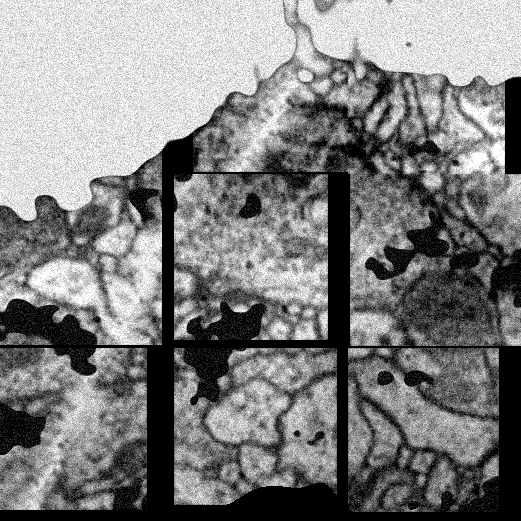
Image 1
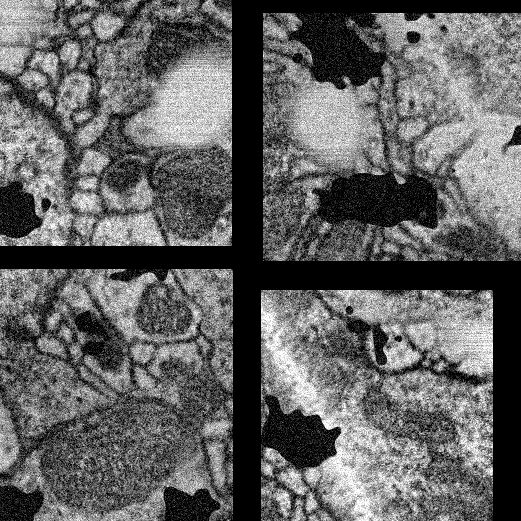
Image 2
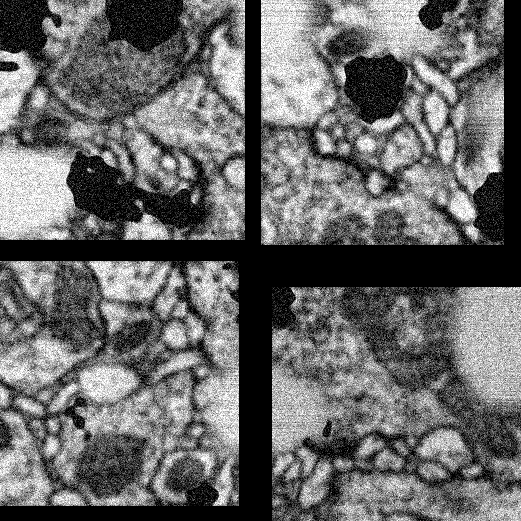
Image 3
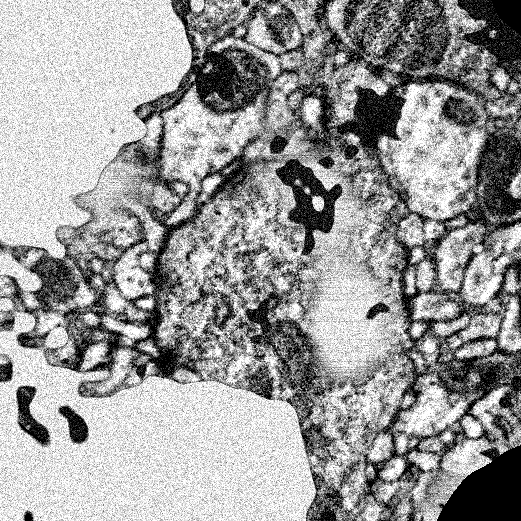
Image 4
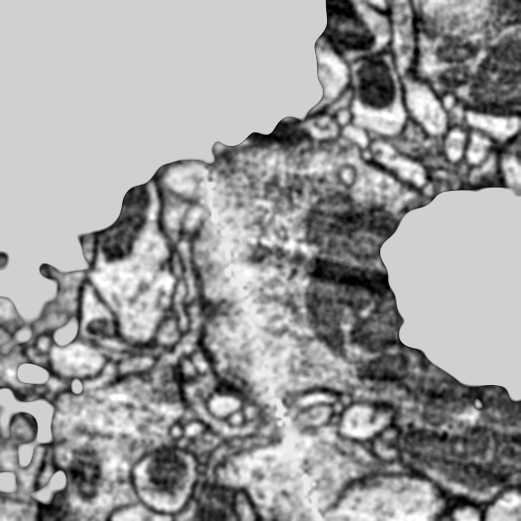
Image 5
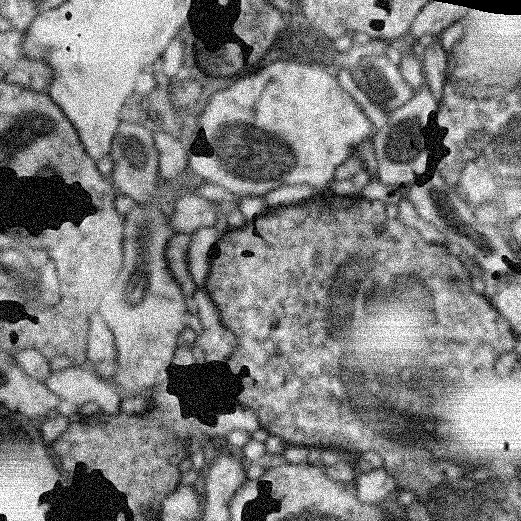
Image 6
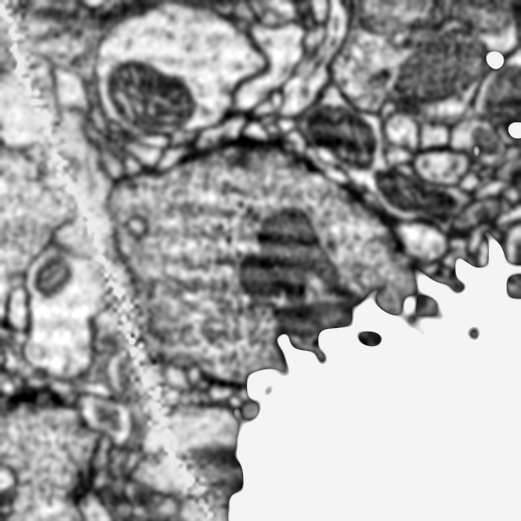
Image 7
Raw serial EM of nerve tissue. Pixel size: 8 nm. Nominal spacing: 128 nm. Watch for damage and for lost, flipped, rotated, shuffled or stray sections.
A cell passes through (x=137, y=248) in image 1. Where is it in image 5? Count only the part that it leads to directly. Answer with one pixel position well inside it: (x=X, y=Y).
(x=97, y=436)

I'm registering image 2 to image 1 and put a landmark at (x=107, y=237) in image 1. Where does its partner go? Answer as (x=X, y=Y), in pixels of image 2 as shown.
(x=97, y=169)

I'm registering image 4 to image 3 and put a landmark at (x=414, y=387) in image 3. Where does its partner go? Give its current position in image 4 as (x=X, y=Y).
(x=261, y=388)

